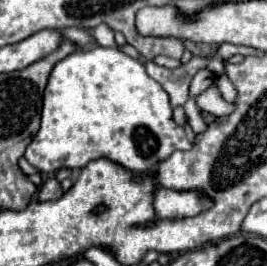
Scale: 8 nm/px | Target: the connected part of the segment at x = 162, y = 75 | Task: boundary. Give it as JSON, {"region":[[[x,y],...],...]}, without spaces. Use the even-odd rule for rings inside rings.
{"region":[[[193,57],[189,63],[177,67],[177,69],[167,69],[167,67],[159,67],[155,65],[153,61],[149,61],[145,67],[147,67],[147,73],[167,91],[169,99],[171,99],[171,105],[177,107],[177,105],[183,105],[187,101],[187,87],[193,79],[193,75],[207,67],[209,59],[205,57]]]}

